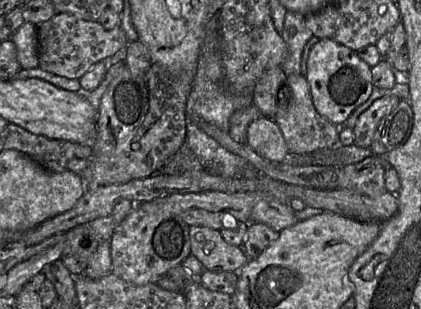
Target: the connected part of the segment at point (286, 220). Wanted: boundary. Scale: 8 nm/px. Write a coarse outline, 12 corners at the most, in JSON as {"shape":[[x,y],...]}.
{"shape":[[262,200],[250,221],[280,232],[299,220],[287,201]]}

